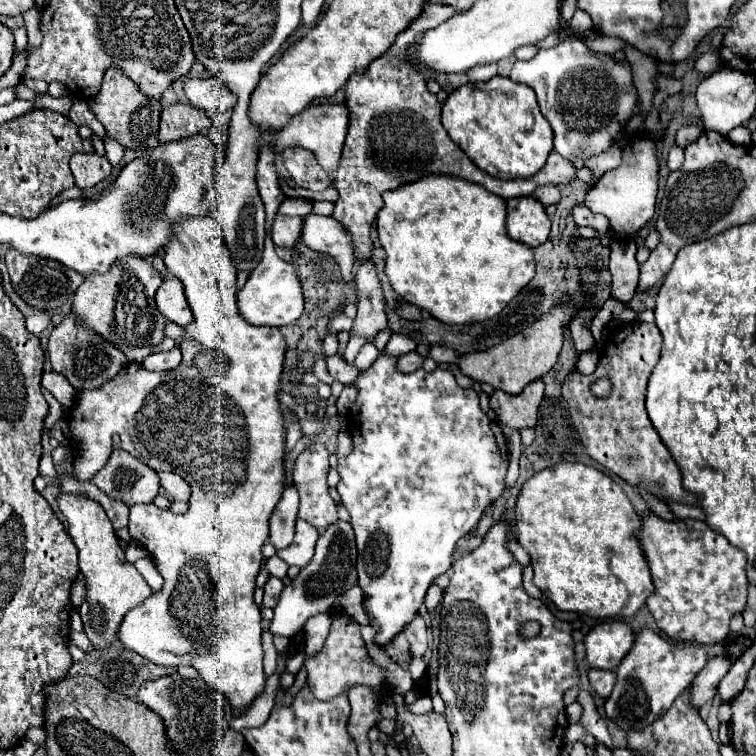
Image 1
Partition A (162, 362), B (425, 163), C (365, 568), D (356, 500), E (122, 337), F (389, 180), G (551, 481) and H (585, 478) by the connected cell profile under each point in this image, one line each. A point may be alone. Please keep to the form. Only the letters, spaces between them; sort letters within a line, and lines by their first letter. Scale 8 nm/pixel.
A
B F
C D
E
G H

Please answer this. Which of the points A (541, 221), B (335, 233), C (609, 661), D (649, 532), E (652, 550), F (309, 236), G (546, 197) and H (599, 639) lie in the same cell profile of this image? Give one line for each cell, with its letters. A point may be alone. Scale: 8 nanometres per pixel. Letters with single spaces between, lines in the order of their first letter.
A
B F
C H
D E
G

